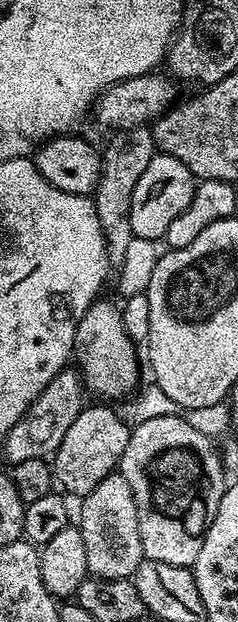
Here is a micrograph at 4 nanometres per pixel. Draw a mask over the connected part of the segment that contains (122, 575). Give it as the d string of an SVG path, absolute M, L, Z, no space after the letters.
M119 472L107 475L88 496L81 499L80 504L78 527L86 547L89 573L104 580L131 579L146 557L138 527L138 510L129 482Z

